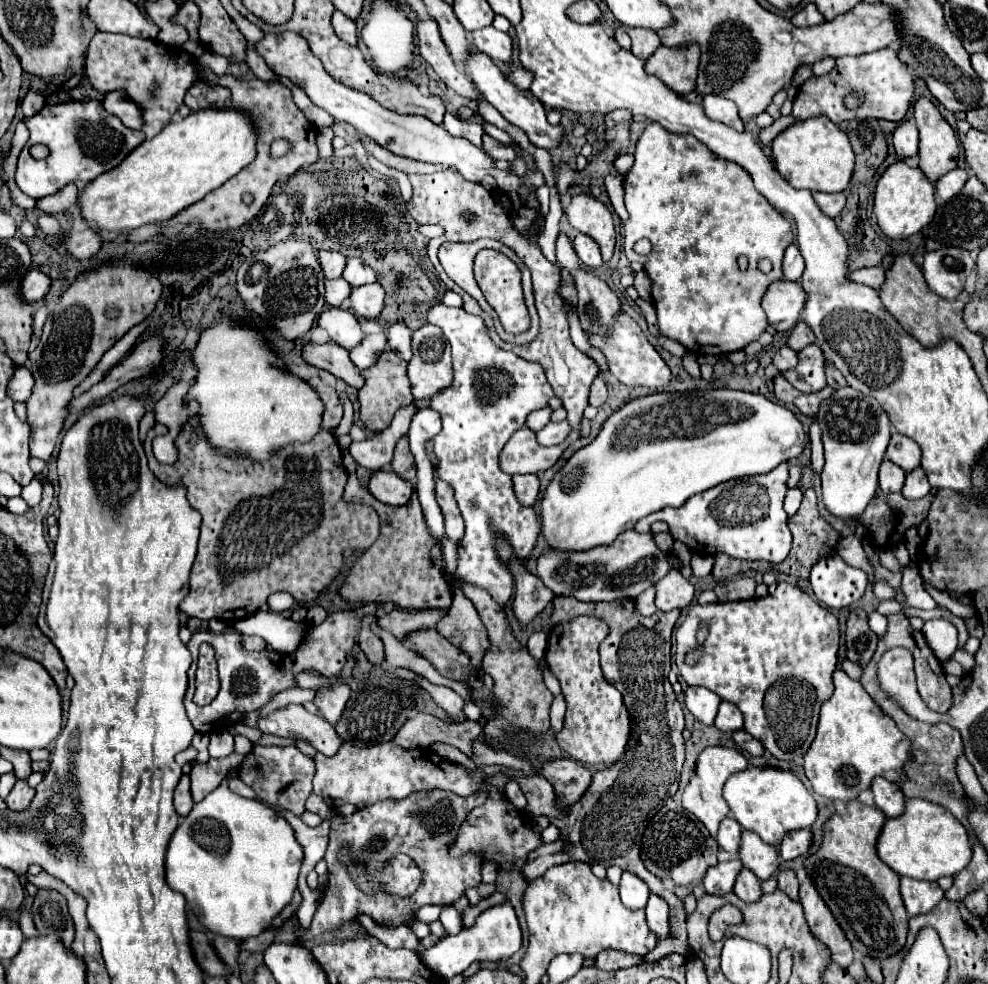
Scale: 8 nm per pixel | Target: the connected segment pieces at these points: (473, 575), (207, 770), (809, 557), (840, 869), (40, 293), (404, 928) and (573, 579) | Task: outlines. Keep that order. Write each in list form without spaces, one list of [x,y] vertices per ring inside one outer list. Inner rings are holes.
[[[435,304],[427,312],[427,322],[443,330],[453,350],[453,384],[433,394],[429,402],[443,418],[441,432],[431,438],[439,460],[437,476],[453,486],[465,520],[465,534],[457,550],[457,578],[465,584],[485,588],[497,604],[505,606],[513,596],[513,578],[495,556],[491,530],[499,530],[513,546],[517,558],[527,560],[539,534],[539,522],[533,508],[517,502],[511,476],[499,470],[497,460],[511,434],[525,424],[529,412],[547,406],[553,390],[541,364],[497,348],[489,340],[479,316],[471,316],[463,308]]]
[[[232,753],[227,758],[221,758],[221,760],[209,760],[207,764],[201,764],[201,766],[195,766],[191,770],[191,796],[193,796],[193,802],[199,802],[203,800],[209,792],[213,792],[221,780],[225,778],[227,770],[231,766],[238,767],[245,754]]]
[[[805,490],[805,492],[803,492],[801,508],[797,510],[795,516],[789,518],[789,530],[791,530],[791,534],[793,534],[793,548],[791,548],[791,554],[785,558],[785,562],[779,564],[779,570],[785,572],[785,574],[791,574],[791,576],[809,578],[811,566],[813,566],[821,556],[827,556],[827,554],[835,552],[835,546],[837,546],[837,540],[839,540],[839,534],[837,534],[837,532],[825,522],[825,518],[819,514],[817,496],[815,496],[813,490]]]
[[[851,800],[847,804],[845,814],[833,814],[823,824],[823,842],[819,850],[813,856],[807,856],[803,862],[819,896],[825,900],[827,908],[839,922],[851,946],[863,956],[871,956],[875,960],[883,960],[887,956],[897,954],[907,940],[907,912],[899,894],[899,876],[885,862],[879,860],[875,850],[875,842],[883,822],[885,822],[885,814],[879,808],[861,804],[859,800]]]
[[[31,270],[31,272],[27,272],[27,276],[23,280],[23,298],[27,302],[43,300],[47,296],[49,288],[51,288],[51,278],[39,270]]]
[[[361,916],[359,918],[361,926],[371,934],[375,936],[377,940],[385,942],[389,948],[409,948],[409,950],[415,950],[419,952],[419,956],[423,956],[425,948],[423,946],[417,946],[417,936],[413,934],[411,930],[411,924],[401,924],[397,928],[387,928],[387,926],[379,926],[375,924],[369,916]]]
[[[627,530],[609,546],[597,546],[589,552],[557,552],[545,548],[537,560],[539,580],[557,596],[575,596],[581,602],[609,602],[633,600],[643,590],[655,586],[671,570],[667,554],[653,542],[653,534],[639,534]]]

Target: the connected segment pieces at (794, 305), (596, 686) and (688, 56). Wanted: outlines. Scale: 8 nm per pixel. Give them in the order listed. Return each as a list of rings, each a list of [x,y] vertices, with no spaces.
[[[777,280],[767,288],[761,304],[769,318],[769,324],[777,332],[791,330],[801,318],[801,310],[805,304],[805,292],[799,282]]]
[[[575,616],[565,624],[553,626],[549,632],[545,662],[561,684],[567,702],[563,730],[557,732],[557,742],[565,752],[573,752],[585,764],[611,764],[617,762],[629,740],[629,714],[621,694],[603,678],[599,666],[599,644],[607,632],[605,622],[589,616]]]
[[[685,44],[685,48],[659,46],[657,52],[645,62],[645,70],[659,80],[665,80],[669,88],[685,96],[695,90],[699,58],[701,48],[697,48],[697,44]]]

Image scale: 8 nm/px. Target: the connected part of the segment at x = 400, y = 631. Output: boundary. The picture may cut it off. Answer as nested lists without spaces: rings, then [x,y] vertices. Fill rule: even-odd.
[[[395,608],[393,612],[379,618],[379,624],[393,632],[397,640],[401,640],[403,634],[419,630],[419,628],[435,628],[435,624],[447,614],[447,610],[441,608],[425,608],[425,610],[401,610]]]

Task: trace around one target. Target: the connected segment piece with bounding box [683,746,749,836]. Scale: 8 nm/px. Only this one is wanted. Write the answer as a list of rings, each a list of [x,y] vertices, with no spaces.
[[[707,746],[699,758],[697,758],[697,766],[695,766],[695,778],[691,778],[683,790],[683,806],[693,812],[711,832],[711,836],[717,836],[717,828],[719,822],[729,814],[729,806],[721,796],[721,788],[725,784],[725,780],[739,772],[745,770],[749,764],[745,760],[745,756],[735,750],[735,748],[725,748],[725,746]]]

